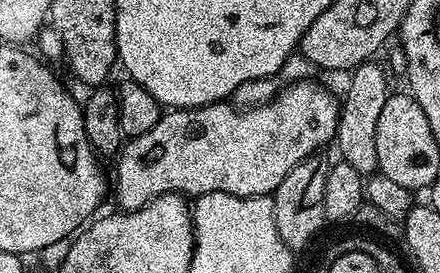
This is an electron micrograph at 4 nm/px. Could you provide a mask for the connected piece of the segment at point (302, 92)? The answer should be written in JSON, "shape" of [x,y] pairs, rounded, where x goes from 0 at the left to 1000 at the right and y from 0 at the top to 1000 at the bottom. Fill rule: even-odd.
{"shape":[[[691,293],[686,300],[666,300],[661,311],[650,315],[639,341],[627,344],[616,370],[591,388],[536,396],[514,370],[502,370],[486,374],[473,388],[450,388],[427,403],[389,403],[373,414],[357,440],[357,454],[348,454],[348,469],[339,469],[339,484],[330,484],[330,498],[311,498],[295,509],[266,568],[270,612],[261,623],[261,652],[257,637],[257,725],[261,711],[264,733],[270,736],[268,766],[273,773],[316,769],[323,755],[339,747],[350,725],[368,711],[450,718],[455,711],[473,711],[475,703],[511,703],[541,725],[595,725],[623,714],[627,689],[639,674],[639,659],[648,659],[648,645],[657,645],[657,630],[666,630],[666,615],[675,615],[675,601],[684,601],[689,579],[705,579],[709,564],[727,560],[736,546],[732,535],[741,520],[750,524],[761,502],[761,473],[770,451],[773,363],[768,355],[759,359],[730,304],[716,297]]]}

